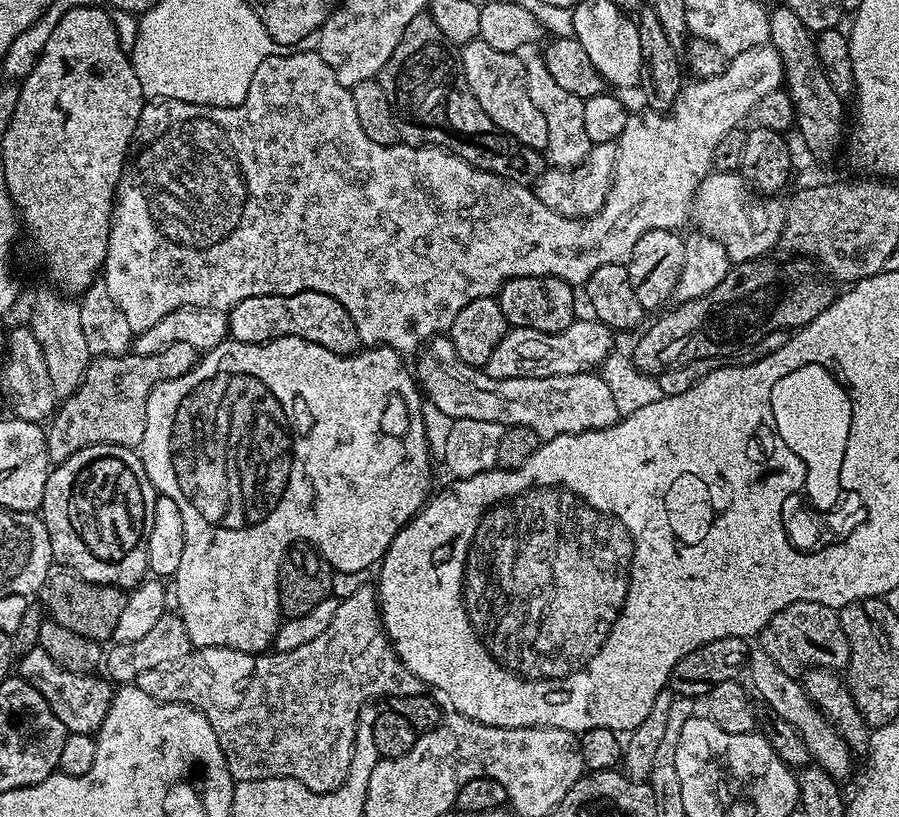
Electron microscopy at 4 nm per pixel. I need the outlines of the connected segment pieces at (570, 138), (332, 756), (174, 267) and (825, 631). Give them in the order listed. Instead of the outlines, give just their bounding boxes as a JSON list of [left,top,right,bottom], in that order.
[[524,55,593,168],[218,584,426,792],[102,43,784,354],[758,600,850,678]]

